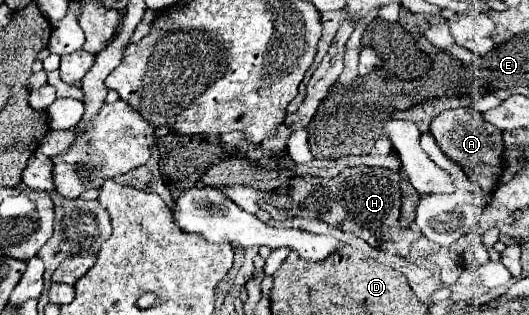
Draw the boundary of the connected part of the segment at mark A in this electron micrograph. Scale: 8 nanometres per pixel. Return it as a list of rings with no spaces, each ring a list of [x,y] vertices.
[[[456,108],[446,110],[440,116],[436,116],[430,124],[430,134],[436,138],[436,144],[440,150],[454,162],[458,162],[468,178],[478,182],[484,190],[494,190],[500,184],[500,172],[506,168],[504,164],[504,140],[502,130],[488,124],[476,108]]]

